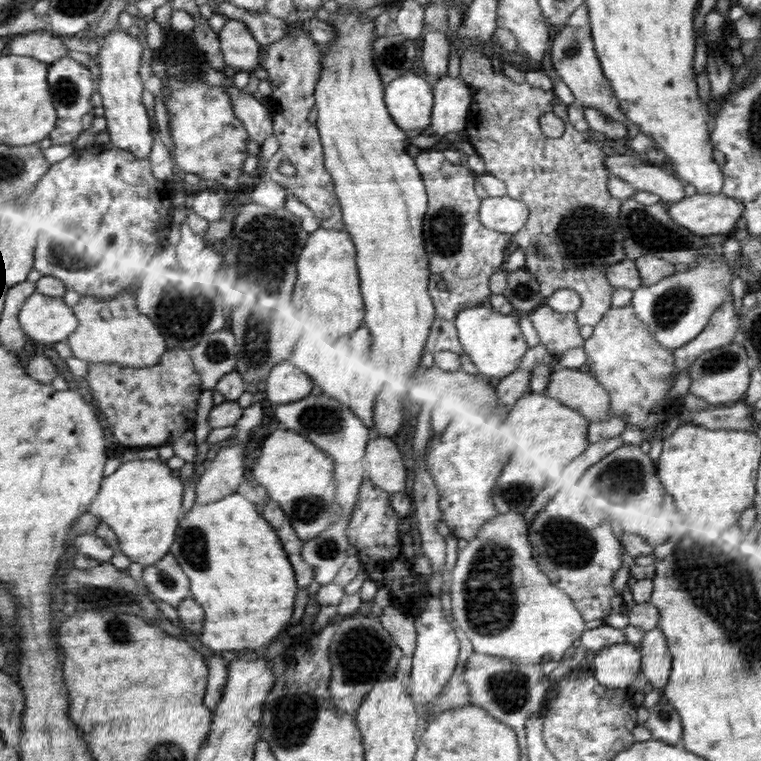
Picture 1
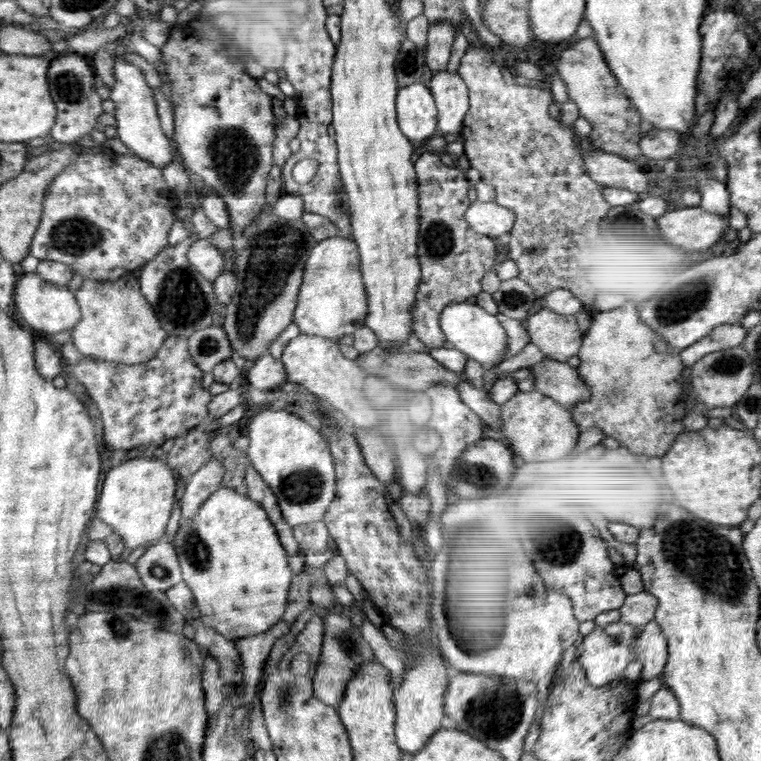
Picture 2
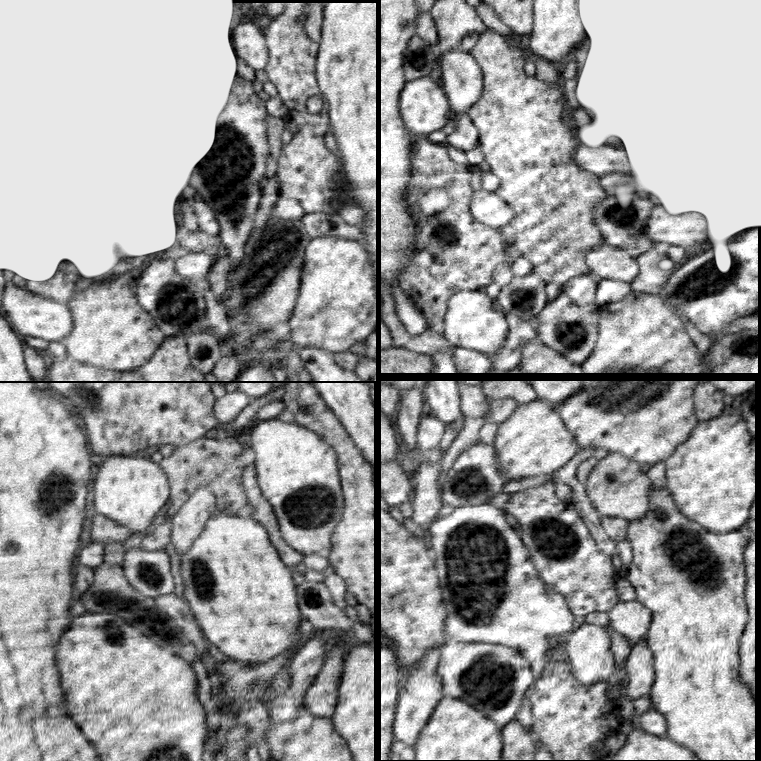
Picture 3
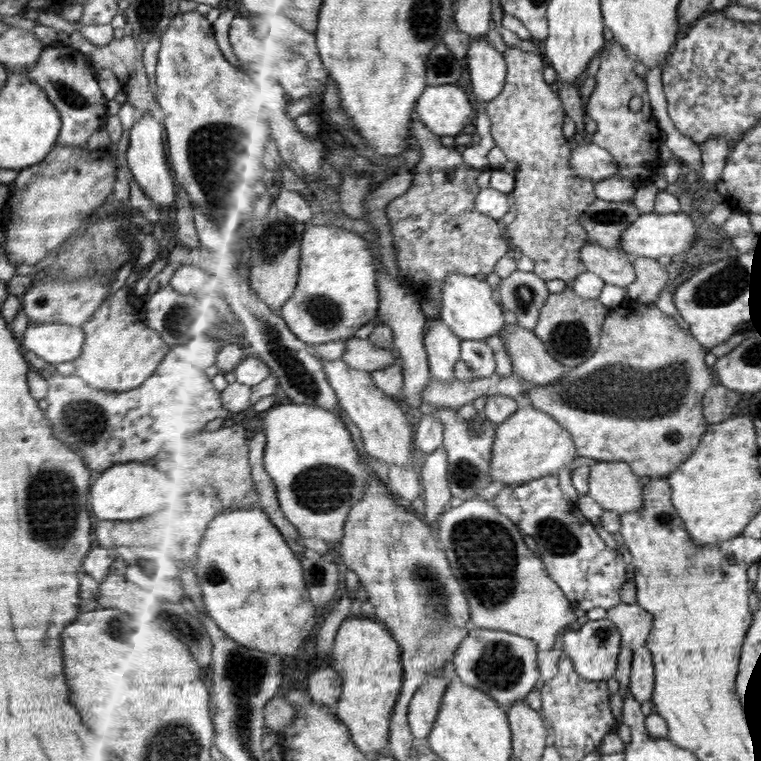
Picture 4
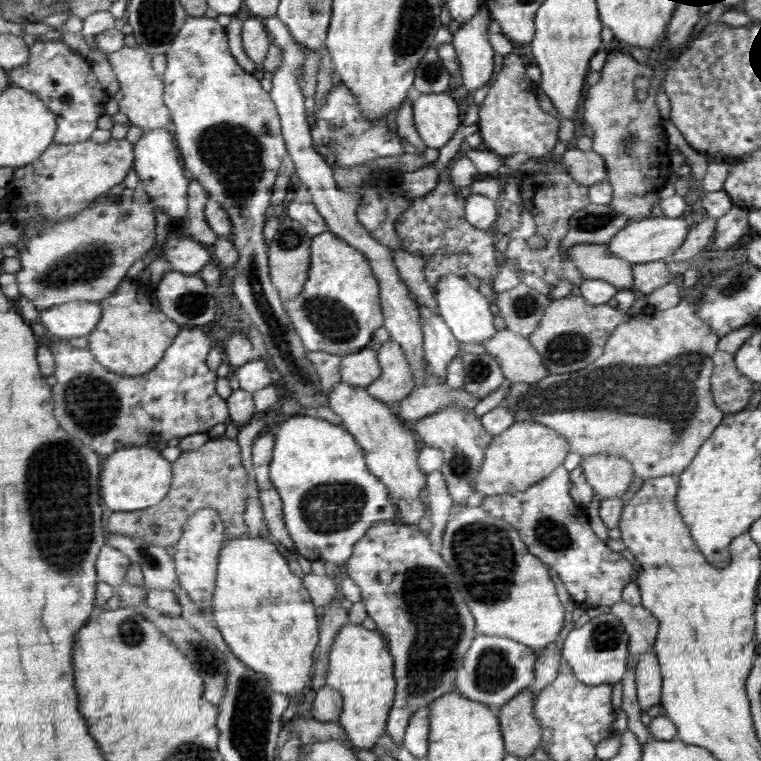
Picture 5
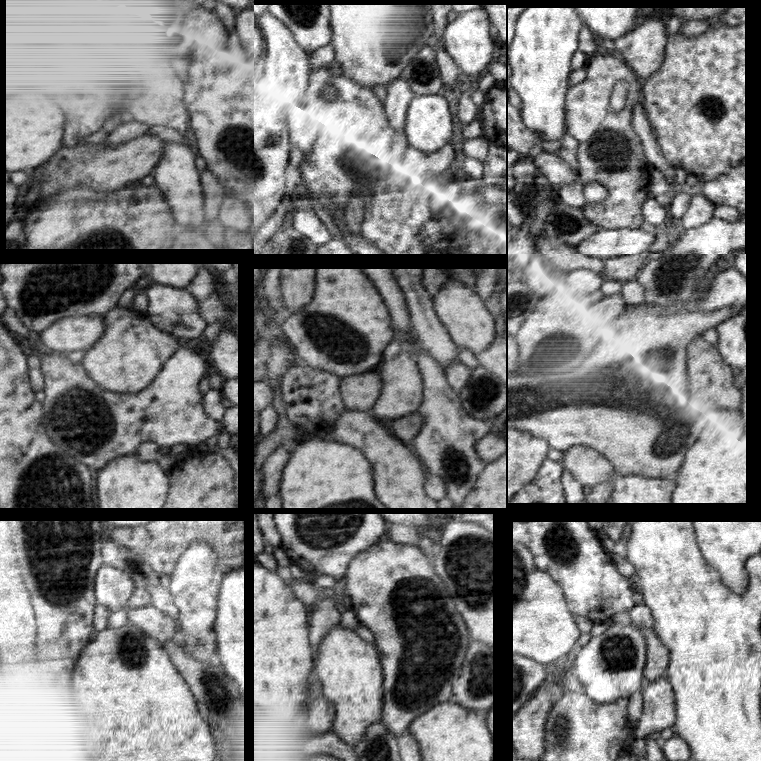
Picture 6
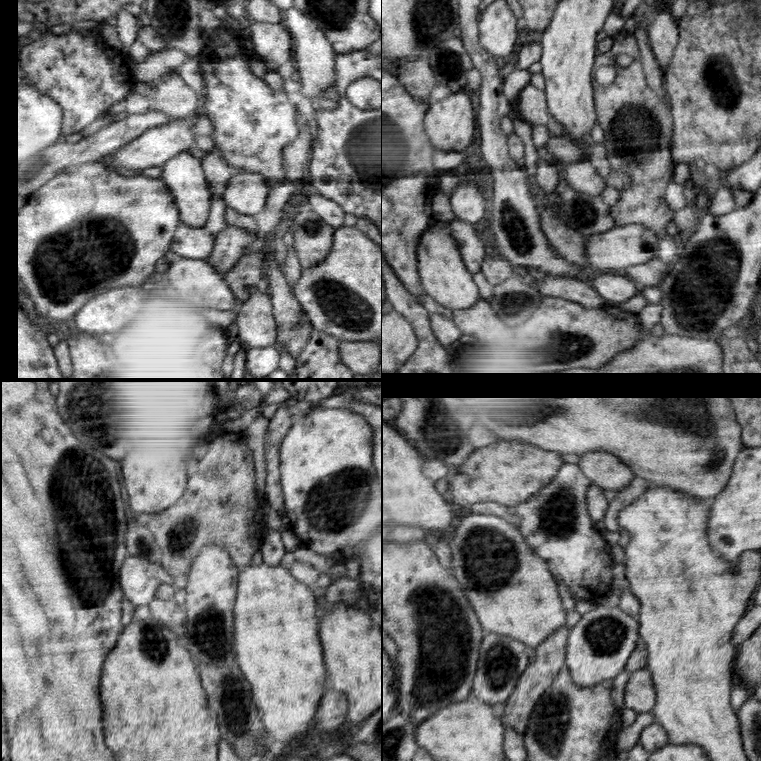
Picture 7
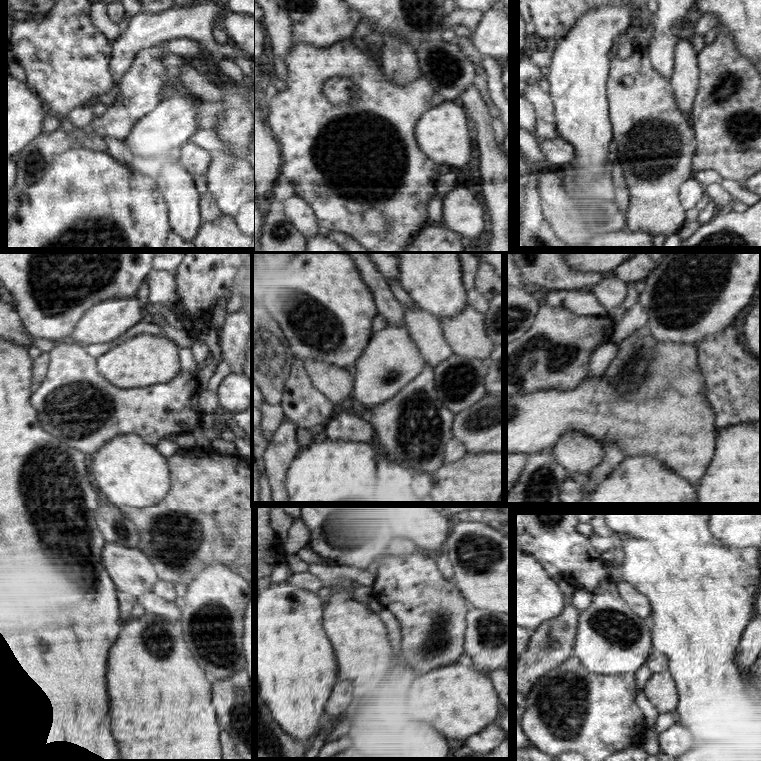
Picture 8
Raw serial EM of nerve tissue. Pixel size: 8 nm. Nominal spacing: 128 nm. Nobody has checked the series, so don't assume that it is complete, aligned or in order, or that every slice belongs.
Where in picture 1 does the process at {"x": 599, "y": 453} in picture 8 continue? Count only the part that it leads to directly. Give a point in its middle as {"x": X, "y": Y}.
{"x": 622, "y": 490}

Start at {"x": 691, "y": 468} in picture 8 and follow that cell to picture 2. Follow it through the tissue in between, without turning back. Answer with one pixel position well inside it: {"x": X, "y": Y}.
{"x": 634, "y": 377}

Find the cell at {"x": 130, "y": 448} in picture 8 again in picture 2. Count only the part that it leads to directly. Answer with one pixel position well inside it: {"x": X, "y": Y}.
{"x": 137, "y": 497}

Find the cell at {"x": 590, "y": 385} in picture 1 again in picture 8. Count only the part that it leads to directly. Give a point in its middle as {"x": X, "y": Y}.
{"x": 466, "y": 332}

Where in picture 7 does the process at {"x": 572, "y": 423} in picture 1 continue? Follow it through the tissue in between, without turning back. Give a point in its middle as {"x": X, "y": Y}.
{"x": 505, "y": 474}

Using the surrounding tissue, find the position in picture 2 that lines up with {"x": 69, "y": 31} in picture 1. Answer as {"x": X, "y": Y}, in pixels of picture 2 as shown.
{"x": 66, "y": 26}

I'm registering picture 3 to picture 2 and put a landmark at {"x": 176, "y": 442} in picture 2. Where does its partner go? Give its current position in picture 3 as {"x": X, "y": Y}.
{"x": 170, "y": 447}

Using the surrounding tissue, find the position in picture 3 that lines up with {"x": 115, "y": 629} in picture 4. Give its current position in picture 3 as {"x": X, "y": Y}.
{"x": 114, "y": 634}

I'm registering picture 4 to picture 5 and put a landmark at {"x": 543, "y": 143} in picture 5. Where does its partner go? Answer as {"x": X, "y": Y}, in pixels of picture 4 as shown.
{"x": 551, "y": 139}

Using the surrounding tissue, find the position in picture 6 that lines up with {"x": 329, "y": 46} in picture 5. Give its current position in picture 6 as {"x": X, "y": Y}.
{"x": 321, "y": 46}

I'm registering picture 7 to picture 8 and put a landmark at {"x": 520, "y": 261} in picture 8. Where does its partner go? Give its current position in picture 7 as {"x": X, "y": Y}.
{"x": 519, "y": 253}

